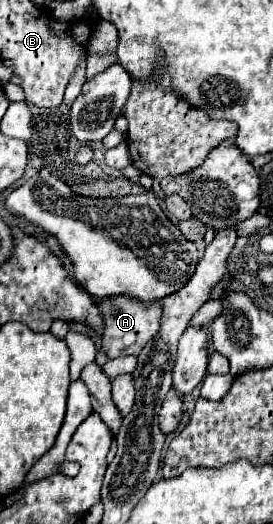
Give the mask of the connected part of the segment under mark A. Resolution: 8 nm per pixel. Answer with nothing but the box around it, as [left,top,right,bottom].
[96,296,162,358]

